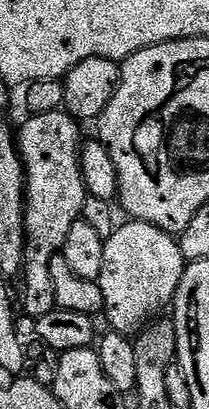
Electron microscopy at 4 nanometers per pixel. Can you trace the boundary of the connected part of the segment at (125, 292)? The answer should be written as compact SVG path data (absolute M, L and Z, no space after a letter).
M121 223L112 237L104 242L106 254L102 258L102 274L98 283L104 299L103 312L109 318L111 331L136 334L157 319L167 304L169 307L175 301L176 291L184 277L186 261L175 235L163 232L153 224L127 223Z

